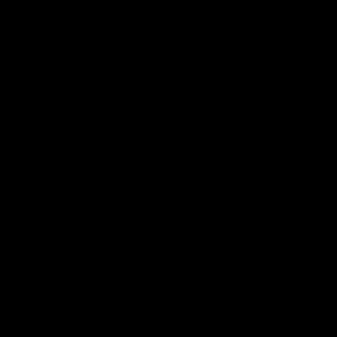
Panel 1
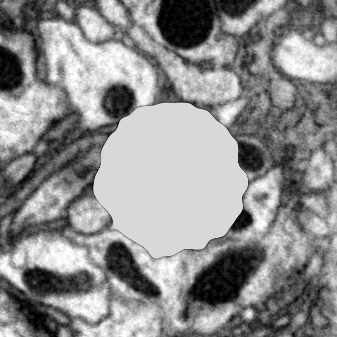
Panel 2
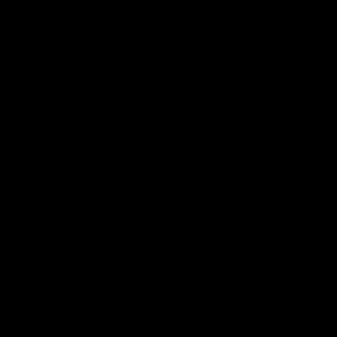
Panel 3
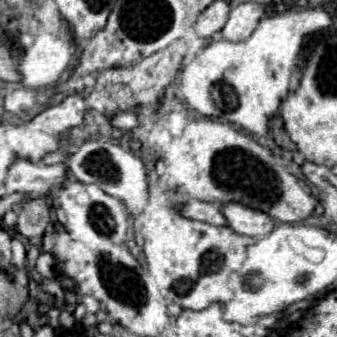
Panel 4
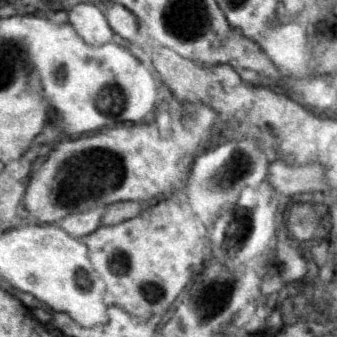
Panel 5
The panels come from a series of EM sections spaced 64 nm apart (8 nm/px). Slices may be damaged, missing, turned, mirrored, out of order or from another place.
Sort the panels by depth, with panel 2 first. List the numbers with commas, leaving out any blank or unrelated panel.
2, 4, 5

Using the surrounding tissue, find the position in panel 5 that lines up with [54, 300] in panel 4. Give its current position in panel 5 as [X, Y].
[287, 303]

